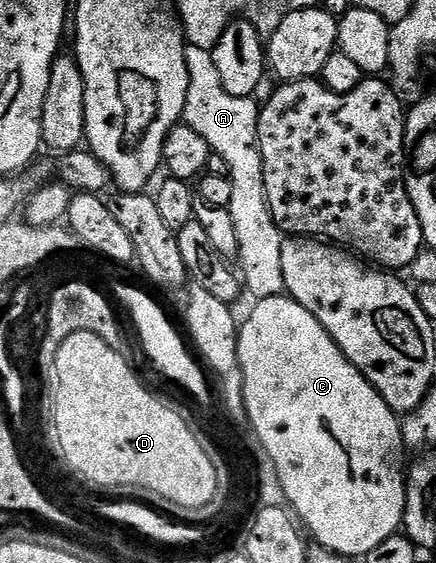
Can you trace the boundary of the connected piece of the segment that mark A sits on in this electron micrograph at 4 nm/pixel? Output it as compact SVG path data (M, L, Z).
M188 46L186 49L186 64L190 72L190 88L186 92L186 108L182 119L183 125L194 128L206 144L210 144L213 154L217 154L229 166L228 178L232 182L234 193L230 195L228 211L234 220L234 232L238 232L238 270L242 275L242 286L245 291L253 294L253 299L275 298L285 293L282 280L282 244L285 235L281 234L278 224L274 224L274 216L266 200L266 180L262 152L258 140L258 116L260 106L255 97L243 98L230 96L226 88L222 88L222 76L218 76L218 68L214 68L212 51Z

